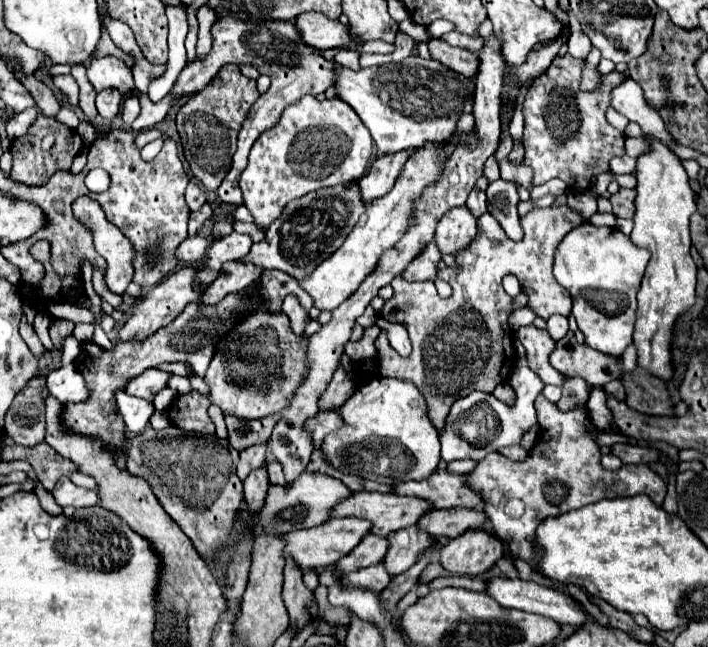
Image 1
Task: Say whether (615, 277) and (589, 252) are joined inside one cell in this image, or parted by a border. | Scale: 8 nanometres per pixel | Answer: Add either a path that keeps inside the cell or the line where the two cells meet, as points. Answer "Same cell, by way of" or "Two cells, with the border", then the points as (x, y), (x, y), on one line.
Same cell, by way of (599, 263)

